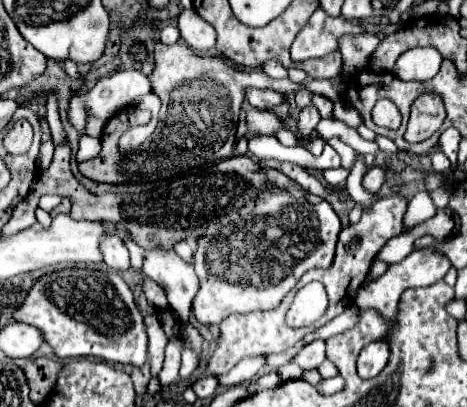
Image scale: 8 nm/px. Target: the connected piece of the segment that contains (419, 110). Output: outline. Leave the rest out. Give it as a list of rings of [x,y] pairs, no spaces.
[[[438,95],[418,97],[412,105],[412,113],[410,113],[410,121],[408,121],[404,139],[408,143],[420,143],[428,139],[436,129],[442,127],[444,117],[446,117],[444,105]]]

